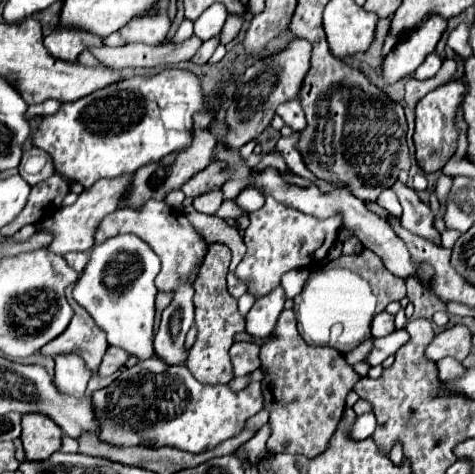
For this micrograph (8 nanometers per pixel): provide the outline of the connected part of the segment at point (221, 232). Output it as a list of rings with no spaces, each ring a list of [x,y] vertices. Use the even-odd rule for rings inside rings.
[[[185,207],[185,217],[191,221],[191,225],[197,229],[197,233],[201,233],[205,237],[207,243],[225,243],[230,248],[232,258],[229,272],[234,272],[245,253],[243,237],[239,231],[235,227],[227,225],[223,219],[219,219],[215,215],[203,215],[203,213],[195,211],[193,207]]]

